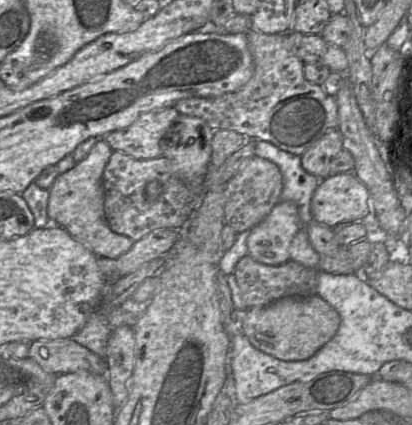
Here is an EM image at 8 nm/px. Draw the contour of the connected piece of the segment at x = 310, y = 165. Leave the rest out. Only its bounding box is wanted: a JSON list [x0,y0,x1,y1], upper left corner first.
[301,130,342,179]

